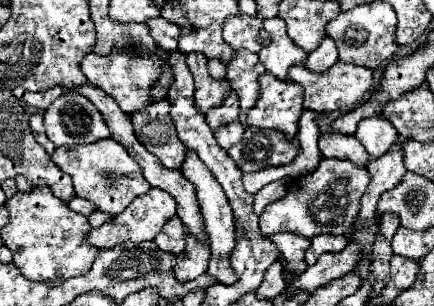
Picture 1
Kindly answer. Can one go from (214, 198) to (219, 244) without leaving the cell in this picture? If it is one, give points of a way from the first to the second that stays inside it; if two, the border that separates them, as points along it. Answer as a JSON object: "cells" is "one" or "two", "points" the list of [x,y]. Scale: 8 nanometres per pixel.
{"cells":"one","points":[[212,221]]}

